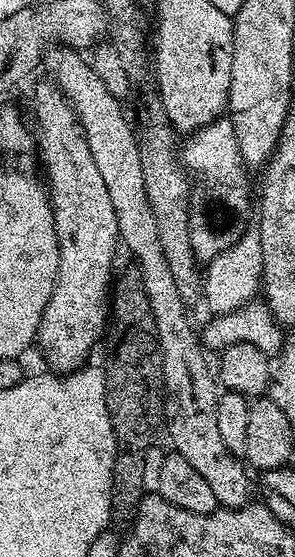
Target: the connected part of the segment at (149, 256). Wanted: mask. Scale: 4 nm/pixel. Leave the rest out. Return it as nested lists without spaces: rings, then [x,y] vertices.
[[[55,44],[47,49],[44,58],[44,69],[55,85],[61,89],[62,94],[70,100],[74,114],[78,116],[78,122],[82,125],[88,148],[92,151],[92,159],[100,175],[104,179],[104,187],[108,187],[108,199],[112,199],[112,211],[116,211],[116,223],[118,224],[118,235],[124,249],[127,249],[135,257],[136,268],[142,274],[144,291],[148,295],[148,303],[152,303],[152,315],[156,315],[156,335],[160,339],[160,355],[164,363],[164,407],[162,416],[164,418],[164,433],[170,436],[173,452],[184,455],[192,467],[207,481],[208,487],[212,487],[212,495],[216,495],[219,506],[223,509],[240,509],[251,500],[250,477],[247,466],[233,453],[228,451],[224,439],[220,439],[220,431],[216,420],[216,407],[220,396],[220,382],[212,368],[212,361],[206,358],[207,350],[200,336],[199,330],[194,330],[190,317],[186,314],[188,305],[176,289],[175,280],[172,279],[171,268],[164,257],[160,247],[159,232],[156,231],[156,220],[153,219],[152,207],[149,206],[148,192],[145,191],[143,168],[140,167],[140,147],[136,125],[126,118],[126,109],[123,102],[100,79],[97,68],[85,61],[83,54],[69,45]]]

